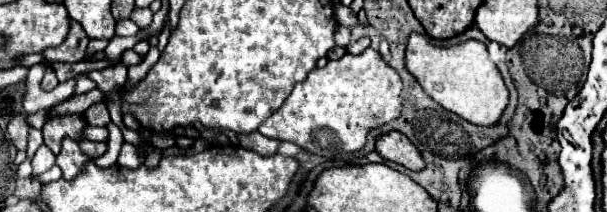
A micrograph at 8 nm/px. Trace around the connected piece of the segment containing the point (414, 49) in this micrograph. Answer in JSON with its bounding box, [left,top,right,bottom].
[405,33,507,125]

